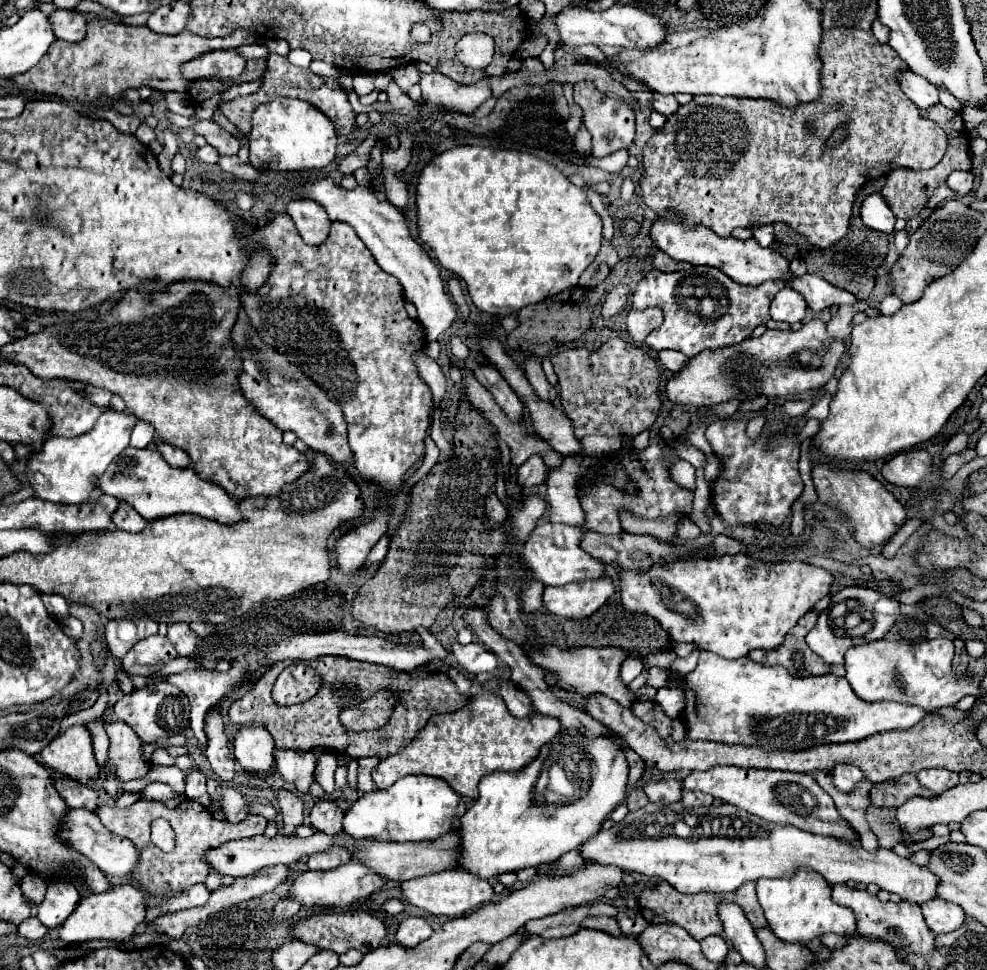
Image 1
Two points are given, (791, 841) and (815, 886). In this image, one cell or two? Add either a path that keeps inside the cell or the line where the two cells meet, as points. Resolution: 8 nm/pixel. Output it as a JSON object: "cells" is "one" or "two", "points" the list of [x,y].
{"cells":"two","points":[[756,883],[762,878],[792,877],[799,874],[801,869],[805,869],[816,872],[817,875],[820,875],[832,886]]}

